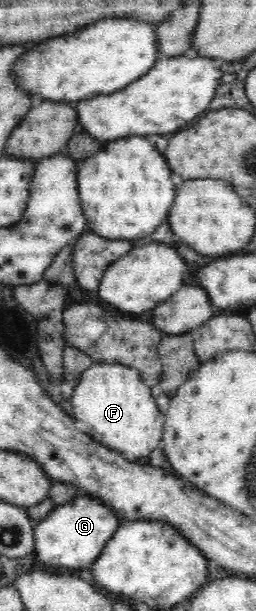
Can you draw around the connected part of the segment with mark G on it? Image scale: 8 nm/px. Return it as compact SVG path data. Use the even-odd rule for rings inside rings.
M80 493L72 502L58 505L46 519L35 523L34 554L48 565L86 569L88 572L121 524L117 514L108 505Z

